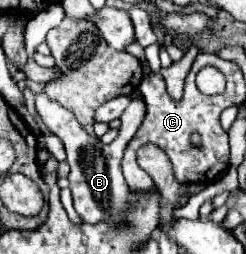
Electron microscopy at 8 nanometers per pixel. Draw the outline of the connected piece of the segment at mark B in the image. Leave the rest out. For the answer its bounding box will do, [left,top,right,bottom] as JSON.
[35,92,145,228]

